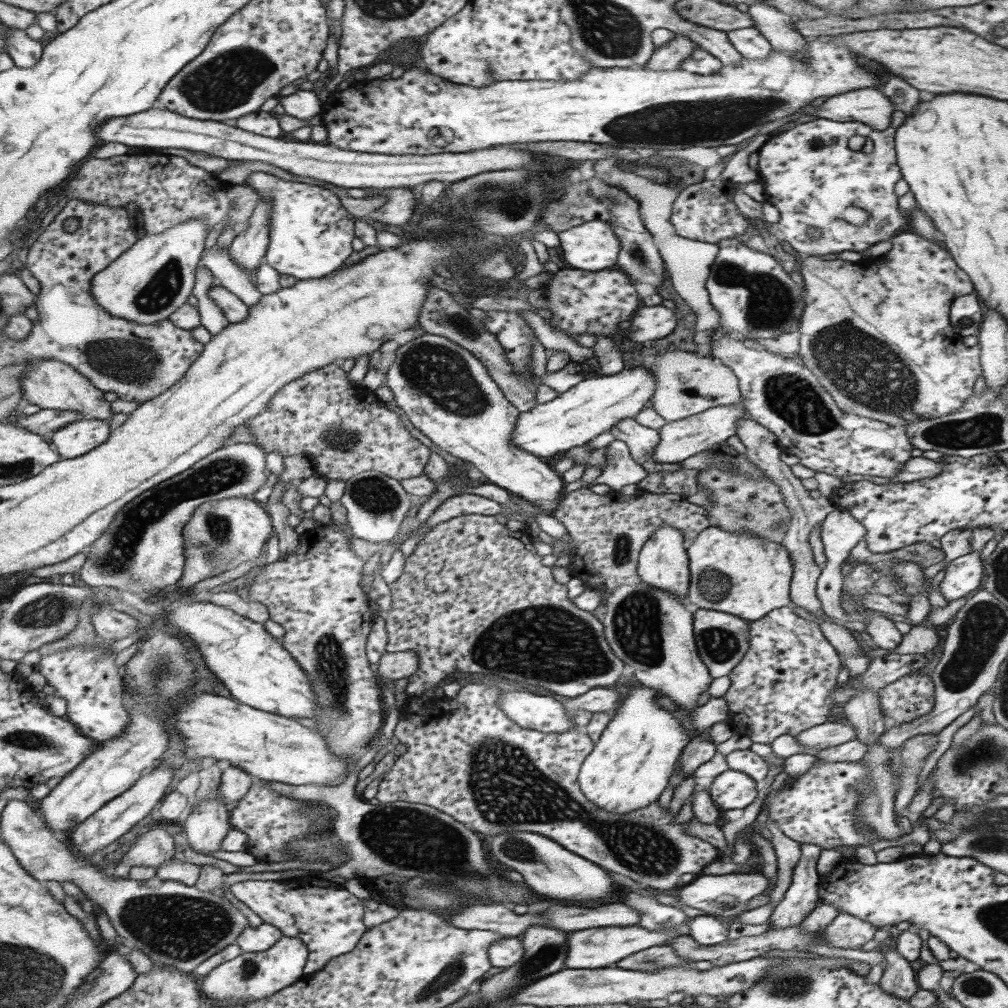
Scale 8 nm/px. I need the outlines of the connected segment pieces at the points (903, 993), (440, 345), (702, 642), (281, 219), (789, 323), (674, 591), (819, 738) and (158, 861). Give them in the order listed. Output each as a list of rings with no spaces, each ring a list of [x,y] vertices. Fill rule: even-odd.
[[[887,950],[884,953],[884,961],[883,972],[878,982],[883,993],[908,1001],[915,992],[920,992],[909,961],[904,960],[895,950]]]
[[[435,334],[421,335],[394,350],[395,359],[385,373],[386,387],[392,392],[396,405],[403,410],[409,422],[426,436],[433,445],[453,457],[469,462],[489,484],[498,486],[511,495],[527,500],[529,504],[548,514],[557,508],[565,487],[561,476],[551,471],[547,463],[527,454],[511,444],[511,433],[519,411],[505,398],[501,389],[489,376],[484,364],[467,349]]]
[[[703,608],[693,609],[692,629],[695,648],[701,662],[707,667],[711,678],[719,678],[729,674],[729,671],[741,660],[747,652],[749,643],[749,622],[716,610]]]
[[[263,171],[252,172],[246,184],[253,187],[260,198],[268,198],[272,204],[271,242],[264,257],[279,272],[296,276],[299,281],[323,278],[337,270],[353,252],[353,222],[357,218],[347,213],[328,189],[286,181]]]
[[[730,245],[718,248],[715,260],[709,267],[709,274],[705,283],[708,301],[718,314],[717,328],[739,332],[745,338],[777,338],[781,332],[791,332],[793,326],[798,325],[803,302],[803,283],[797,273],[785,273],[775,259],[768,253],[755,251],[747,246]]]
[[[663,525],[661,528],[654,530],[654,533],[647,539],[647,542],[643,544],[638,554],[638,561],[636,562],[636,574],[641,583],[665,593],[670,593],[678,598],[683,598],[681,601],[685,601],[685,596],[688,590],[688,556],[686,555],[686,546],[684,538],[681,532],[676,528],[669,525]]]
[[[825,722],[817,724],[812,728],[807,728],[794,736],[797,744],[810,748],[811,750],[823,750],[838,744],[843,744],[848,740],[853,740],[857,731],[851,725],[843,725]]]
[[[151,825],[149,832],[140,832],[139,838],[129,850],[129,856],[124,856],[125,860],[112,873],[120,878],[127,878],[133,866],[151,866],[158,870],[166,862],[175,859],[175,846],[175,840],[167,830]]]

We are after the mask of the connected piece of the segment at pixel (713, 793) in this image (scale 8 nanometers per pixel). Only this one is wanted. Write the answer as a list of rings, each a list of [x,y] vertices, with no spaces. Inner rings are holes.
[[[725,770],[713,779],[708,795],[716,807],[726,810],[745,808],[753,802],[755,781],[744,772]]]

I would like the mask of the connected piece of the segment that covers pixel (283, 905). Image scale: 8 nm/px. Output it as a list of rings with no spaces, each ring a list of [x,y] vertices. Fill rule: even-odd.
[[[245,880],[233,883],[230,890],[262,919],[262,923],[277,926],[284,936],[299,938],[308,945],[310,956],[306,975],[321,971],[329,960],[353,950],[366,932],[359,899],[337,885],[313,884],[289,888],[276,880]]]

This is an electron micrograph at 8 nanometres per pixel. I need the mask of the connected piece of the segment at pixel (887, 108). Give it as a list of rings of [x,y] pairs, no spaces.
[[[873,88],[845,92],[841,96],[825,99],[817,108],[809,105],[803,111],[807,116],[816,116],[825,120],[862,122],[875,130],[887,128],[891,112],[893,106],[889,104],[889,100]]]

